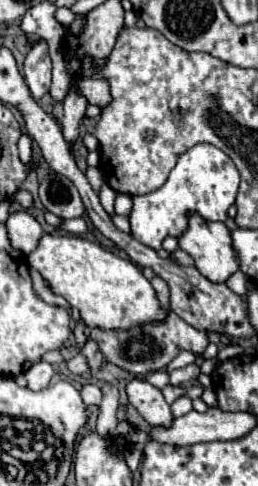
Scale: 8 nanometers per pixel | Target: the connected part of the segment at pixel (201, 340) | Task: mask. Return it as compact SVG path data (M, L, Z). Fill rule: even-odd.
M174 312L168 314L168 318L162 324L144 324L140 328L132 328L126 332L112 332L112 330L100 330L92 328L90 338L98 342L102 354L110 364L120 366L122 370L128 370L132 374L148 374L154 370L164 370L182 350L190 350L194 354L202 354L208 346L208 334L202 330L192 328L186 324L180 316Z

